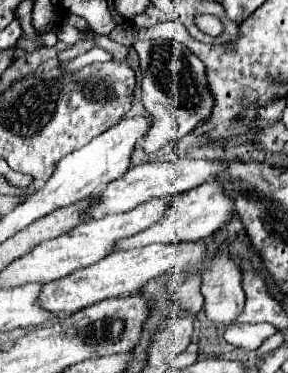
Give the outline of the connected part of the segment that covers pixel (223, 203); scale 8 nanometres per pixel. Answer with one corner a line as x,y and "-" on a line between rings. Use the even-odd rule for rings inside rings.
217,180
205,182
197,188
175,194
161,220
157,220
155,224
151,224
149,228
145,228
143,232
139,232
135,236
119,240
113,250
131,250
131,248
149,246
149,244
155,244
155,242
159,242
159,244
197,242
197,240
209,238
217,228
221,228
225,222
229,222
231,216
233,216
233,200
225,194
225,190
221,190
221,184

